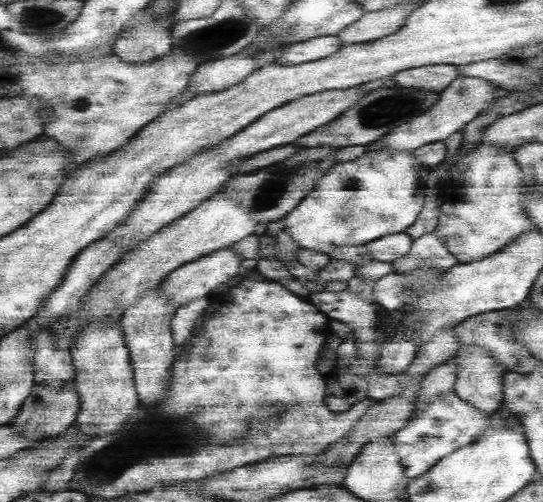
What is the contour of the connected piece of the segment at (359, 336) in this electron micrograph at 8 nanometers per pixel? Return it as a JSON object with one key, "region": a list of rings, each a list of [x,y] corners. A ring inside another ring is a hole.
{"region":[[[350,290],[342,292],[316,292],[310,294],[310,302],[322,312],[328,314],[352,328],[354,342],[380,342],[376,328],[376,304],[368,294],[354,294]]]}

